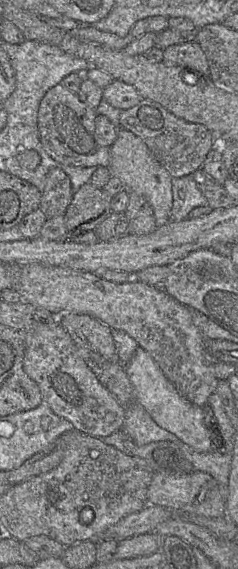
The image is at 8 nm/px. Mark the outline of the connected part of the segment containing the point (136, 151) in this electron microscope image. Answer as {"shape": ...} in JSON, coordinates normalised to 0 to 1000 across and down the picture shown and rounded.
{"shape":[[[496,225],[483,248],[462,257],[462,308],[496,313],[521,325],[521,334],[597,343],[630,359],[655,395],[706,392],[727,359],[723,313],[710,302],[672,288],[613,253],[555,232]]]}

